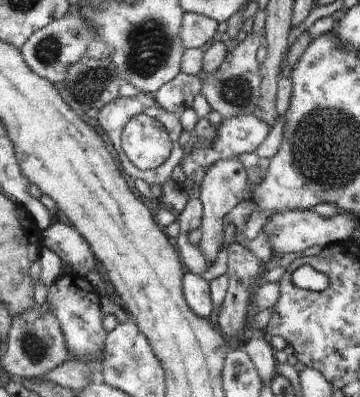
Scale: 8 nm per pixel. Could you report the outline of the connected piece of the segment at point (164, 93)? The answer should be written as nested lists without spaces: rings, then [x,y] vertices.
[[[180,71],[174,80],[161,86],[152,97],[162,108],[180,118],[182,112],[192,106],[200,89],[201,80],[198,76],[187,75]]]

